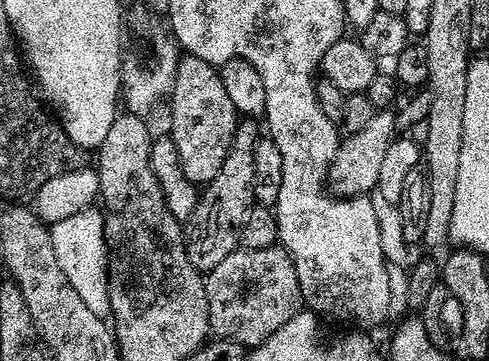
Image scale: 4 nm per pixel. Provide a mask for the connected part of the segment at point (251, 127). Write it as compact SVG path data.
M247 117L235 129L235 136L231 142L229 153L225 153L225 161L221 169L217 169L217 177L209 181L202 188L199 199L191 218L185 223L185 246L187 257L201 273L215 270L215 266L229 253L239 247L239 230L255 203L253 193L253 149L261 137L261 127L254 118Z

